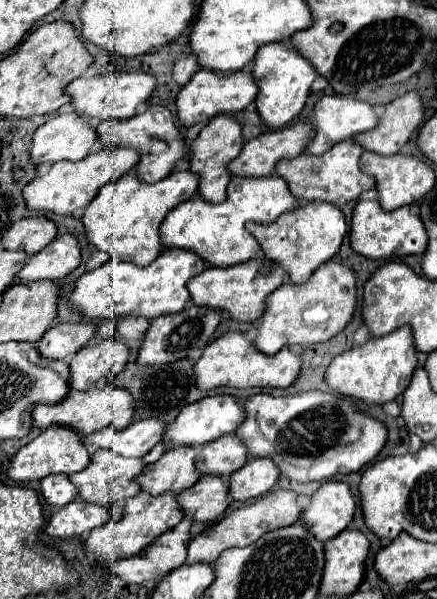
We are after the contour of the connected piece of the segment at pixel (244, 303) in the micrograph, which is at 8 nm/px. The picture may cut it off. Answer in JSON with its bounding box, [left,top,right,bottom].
[187,258,285,322]

